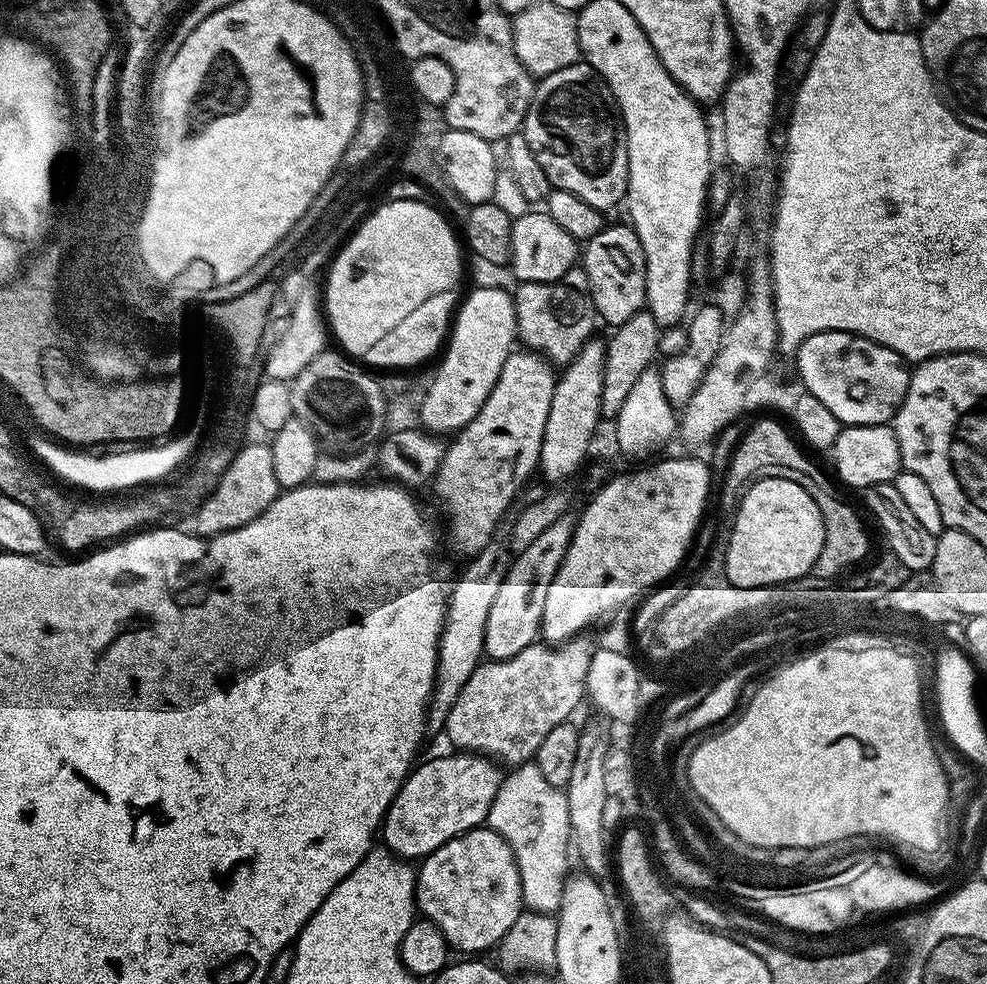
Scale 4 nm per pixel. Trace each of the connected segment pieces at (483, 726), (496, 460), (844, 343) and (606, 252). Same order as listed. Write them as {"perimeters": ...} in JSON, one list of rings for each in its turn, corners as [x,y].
{"perimeters":[[[[588,638],[567,640],[565,644],[555,646],[547,642],[537,642],[526,646],[522,654],[514,654],[514,658],[488,660],[477,664],[466,686],[462,686],[462,694],[458,694],[454,706],[450,706],[448,721],[444,724],[446,737],[453,744],[451,747],[461,753],[488,757],[504,766],[529,763],[535,757],[538,746],[542,746],[546,734],[550,734],[554,726],[565,723],[571,717],[568,715],[580,703],[585,703],[594,644],[584,639]]],[[[513,350],[506,358],[506,366],[502,366],[502,374],[498,374],[498,382],[494,382],[494,390],[490,390],[490,398],[482,402],[482,410],[474,414],[467,426],[455,433],[453,444],[444,449],[444,457],[434,477],[436,496],[444,507],[444,516],[448,519],[448,540],[452,548],[463,558],[476,555],[489,542],[501,527],[504,515],[509,515],[508,507],[512,499],[520,492],[520,487],[537,471],[542,450],[542,434],[546,430],[546,418],[550,414],[550,398],[554,398],[554,386],[558,376],[553,365],[545,360],[539,352],[531,350]]],[[[822,331],[808,336],[799,347],[794,357],[794,363],[796,363],[798,374],[806,386],[805,391],[818,398],[844,426],[888,424],[895,417],[908,392],[911,376],[909,365],[903,356],[890,350],[889,347],[863,339],[851,332]]],[[[609,223],[594,238],[590,238],[582,248],[582,268],[588,275],[587,291],[592,298],[592,304],[596,307],[597,317],[604,320],[609,326],[615,326],[626,322],[633,314],[645,307],[648,295],[646,294],[646,258],[642,254],[642,242],[638,242],[638,234],[627,223]]]]}

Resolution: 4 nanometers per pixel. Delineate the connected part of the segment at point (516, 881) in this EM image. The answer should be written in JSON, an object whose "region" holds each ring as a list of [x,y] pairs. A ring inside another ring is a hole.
{"region":[[[487,826],[471,828],[468,832],[455,836],[450,842],[438,846],[430,855],[425,856],[418,868],[418,887],[416,906],[419,915],[434,922],[446,938],[449,949],[456,948],[460,954],[484,954],[487,948],[495,949],[507,934],[524,908],[524,895],[520,871],[512,853],[512,847],[503,836]]]}

